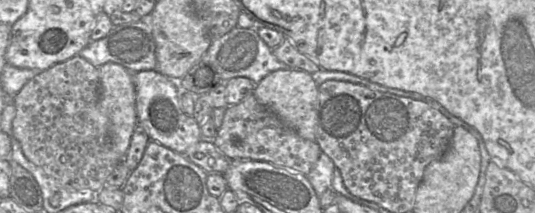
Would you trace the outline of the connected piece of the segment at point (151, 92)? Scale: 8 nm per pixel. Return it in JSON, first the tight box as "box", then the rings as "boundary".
{"box":[133,70,202,154],"boundary":[[[157,70],[140,71],[133,74],[136,89],[136,113],[150,140],[156,141],[173,151],[183,154],[202,139],[200,125],[191,115],[184,113],[180,106],[182,90],[179,82],[171,80]]]}

